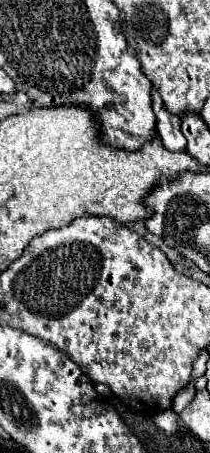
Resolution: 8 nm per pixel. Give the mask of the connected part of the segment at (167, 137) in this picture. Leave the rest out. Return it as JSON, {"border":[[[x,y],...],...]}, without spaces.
{"border":[[[151,91],[153,97],[153,111],[157,115],[157,131],[159,137],[165,145],[165,149],[169,151],[185,151],[187,147],[187,139],[181,133],[181,121],[177,121],[177,117],[173,117],[171,113],[165,113],[165,107],[161,105],[161,97],[157,97],[157,93]]]}

